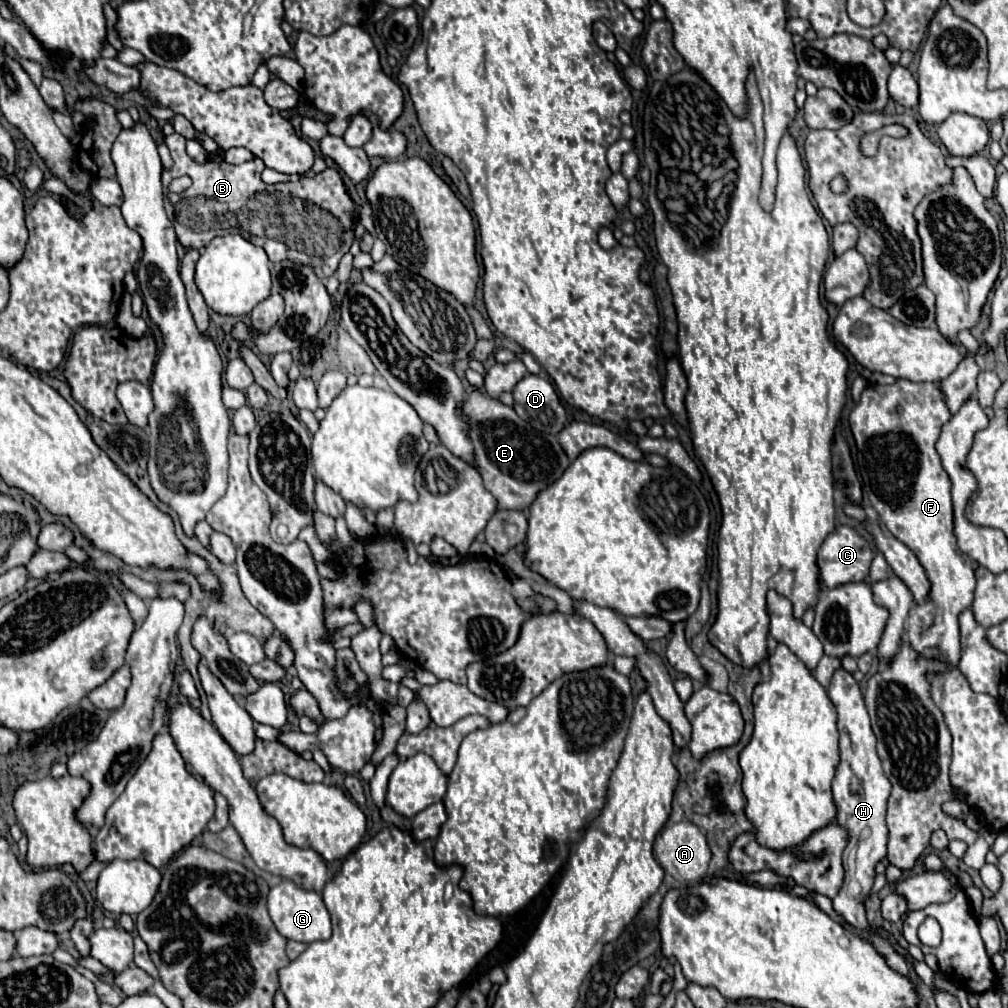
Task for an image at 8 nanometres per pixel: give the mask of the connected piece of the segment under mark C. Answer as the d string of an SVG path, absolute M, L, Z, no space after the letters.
M838 526L818 550L818 574L824 588L862 582L870 570L872 550L850 526Z

